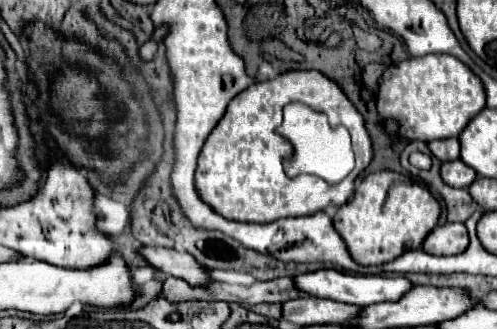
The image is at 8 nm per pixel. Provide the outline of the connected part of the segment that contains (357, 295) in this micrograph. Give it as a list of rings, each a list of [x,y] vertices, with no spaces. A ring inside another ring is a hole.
[[[315,270],[315,272],[307,272],[301,276],[295,276],[297,288],[307,292],[309,296],[315,298],[333,298],[337,302],[345,302],[345,304],[357,304],[357,306],[371,306],[371,304],[379,304],[379,302],[397,302],[399,298],[387,298],[387,296],[403,296],[407,294],[413,284],[403,278],[385,278],[385,276],[353,276],[353,274],[345,274],[339,270]]]

